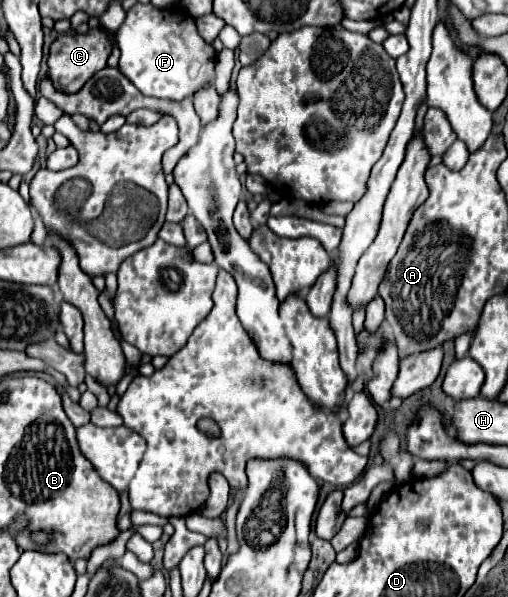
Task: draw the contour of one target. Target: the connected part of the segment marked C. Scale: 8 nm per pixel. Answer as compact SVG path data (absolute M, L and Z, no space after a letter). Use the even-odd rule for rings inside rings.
M103 26L89 28L87 34L61 34L53 44L51 44L51 54L49 54L49 78L53 80L55 88L61 92L77 92L81 86L99 70L107 66L107 58L111 54L111 40L109 40L109 30Z

